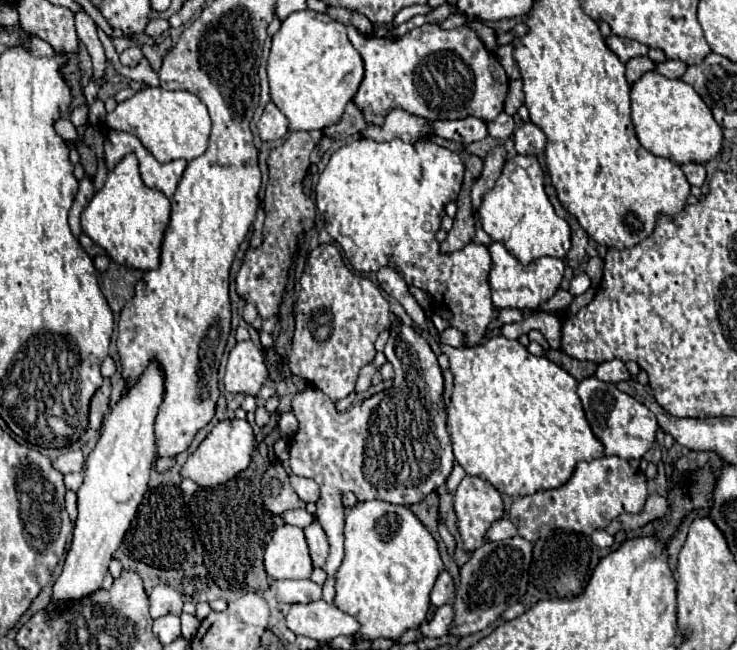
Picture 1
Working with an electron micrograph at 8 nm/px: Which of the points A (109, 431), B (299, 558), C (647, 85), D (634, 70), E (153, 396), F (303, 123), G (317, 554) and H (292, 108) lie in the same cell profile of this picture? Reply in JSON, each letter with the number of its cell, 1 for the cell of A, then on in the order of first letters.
{"A":1,"B":2,"C":3,"D":4,"E":1,"F":5,"G":6,"H":5}

